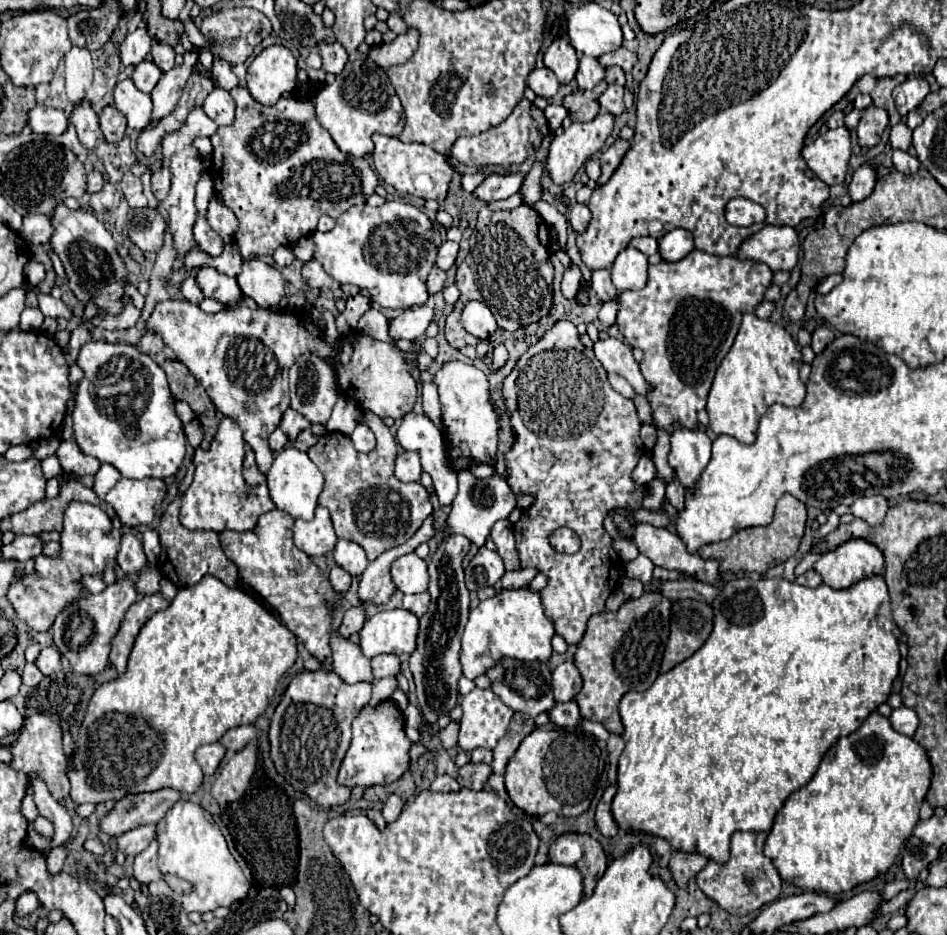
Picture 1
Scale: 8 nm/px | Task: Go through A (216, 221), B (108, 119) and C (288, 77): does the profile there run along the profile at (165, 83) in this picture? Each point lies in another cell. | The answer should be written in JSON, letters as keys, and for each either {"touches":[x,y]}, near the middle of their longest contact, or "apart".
{"A":"apart","B":"apart","C":"apart"}

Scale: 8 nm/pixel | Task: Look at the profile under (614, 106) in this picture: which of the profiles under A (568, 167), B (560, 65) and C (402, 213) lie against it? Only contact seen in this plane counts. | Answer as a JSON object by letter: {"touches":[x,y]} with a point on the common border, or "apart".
{"A":{"touches":[609,112]},"B":"apart","C":"apart"}

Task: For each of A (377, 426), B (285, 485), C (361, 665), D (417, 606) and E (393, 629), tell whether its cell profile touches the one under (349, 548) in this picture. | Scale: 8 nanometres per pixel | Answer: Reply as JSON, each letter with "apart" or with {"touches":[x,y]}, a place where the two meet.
{"A":{"touches":[359,545]},"B":"apart","C":"apart","D":"apart","E":"apart"}

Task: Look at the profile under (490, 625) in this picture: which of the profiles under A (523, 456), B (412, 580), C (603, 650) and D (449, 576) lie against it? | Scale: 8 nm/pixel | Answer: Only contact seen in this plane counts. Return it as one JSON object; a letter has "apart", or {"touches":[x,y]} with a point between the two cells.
{"A":{"touches":[546,613]},"B":"apart","C":"apart","D":{"touches":[460,643]}}

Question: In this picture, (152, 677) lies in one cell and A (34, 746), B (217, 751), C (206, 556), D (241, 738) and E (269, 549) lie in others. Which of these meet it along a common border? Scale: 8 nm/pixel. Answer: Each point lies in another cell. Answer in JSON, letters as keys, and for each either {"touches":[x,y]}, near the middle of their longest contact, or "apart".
{"A":{"touches":[69,783]},"B":{"touches":[197,760]},"C":{"touches":[209,575]},"D":{"touches":[234,727]},"E":{"touches":[278,618]}}

